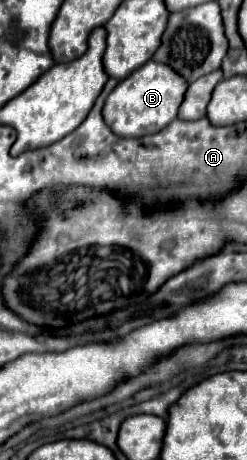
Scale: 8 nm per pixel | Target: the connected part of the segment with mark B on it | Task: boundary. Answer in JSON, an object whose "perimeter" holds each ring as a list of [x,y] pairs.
{"perimeter":[[[150,60],[134,70],[134,74],[120,80],[118,86],[110,92],[102,108],[104,122],[110,130],[114,130],[114,134],[124,138],[142,138],[148,134],[156,134],[176,118],[186,88],[188,84],[182,82],[182,78],[174,74],[174,70],[158,66],[158,62]]]}

